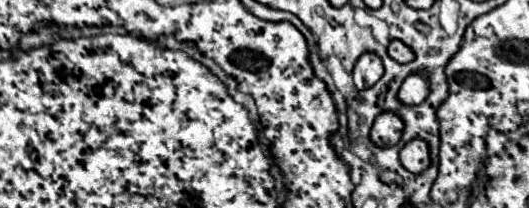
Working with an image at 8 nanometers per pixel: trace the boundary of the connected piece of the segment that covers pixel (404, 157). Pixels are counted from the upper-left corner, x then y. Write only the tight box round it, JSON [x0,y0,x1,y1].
[399,140,431,174]

